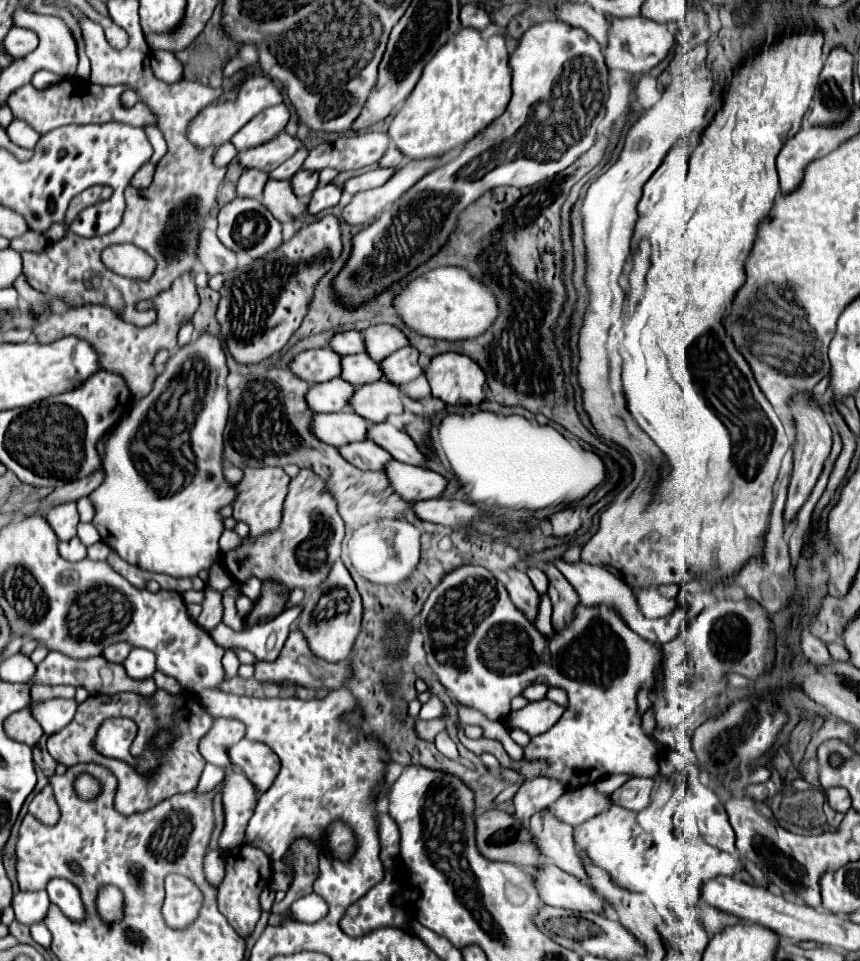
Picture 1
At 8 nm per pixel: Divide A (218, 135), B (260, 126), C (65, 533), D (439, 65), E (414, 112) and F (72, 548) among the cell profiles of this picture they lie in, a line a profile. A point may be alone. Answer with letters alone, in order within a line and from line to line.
A
B
C
D E
F

